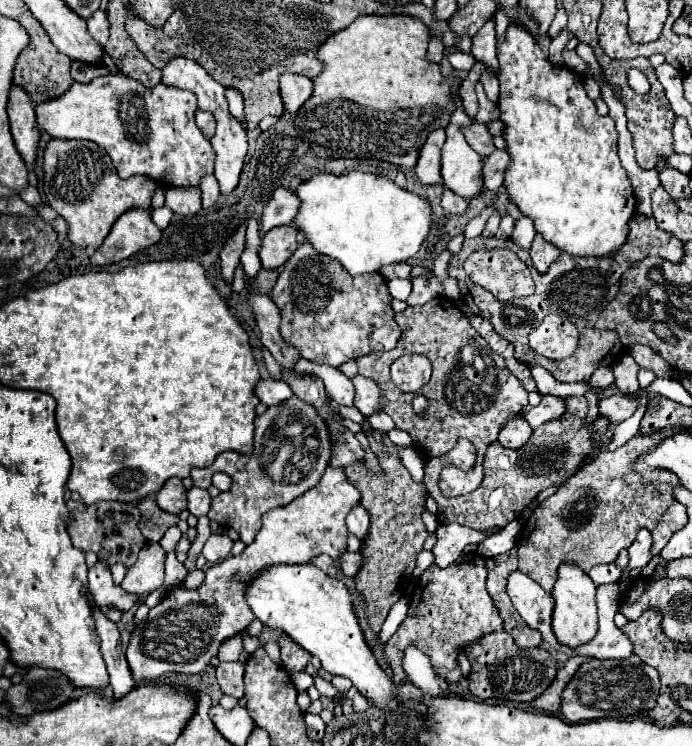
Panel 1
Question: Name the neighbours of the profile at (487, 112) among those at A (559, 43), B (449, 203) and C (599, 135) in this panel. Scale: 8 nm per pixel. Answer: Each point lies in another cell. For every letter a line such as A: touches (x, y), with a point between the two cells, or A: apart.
A: apart
B: apart
C: touches (500, 109)

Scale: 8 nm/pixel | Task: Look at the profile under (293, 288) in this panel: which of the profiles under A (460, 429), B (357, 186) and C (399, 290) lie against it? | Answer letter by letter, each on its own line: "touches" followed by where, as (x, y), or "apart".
A: touches (393, 346)
B: touches (338, 260)
C: touches (388, 290)

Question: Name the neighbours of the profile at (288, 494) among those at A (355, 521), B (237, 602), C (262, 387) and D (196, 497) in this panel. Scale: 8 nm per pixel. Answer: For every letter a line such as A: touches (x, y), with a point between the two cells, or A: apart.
A: apart
B: touches (286, 504)
C: touches (282, 401)
D: touches (210, 506)

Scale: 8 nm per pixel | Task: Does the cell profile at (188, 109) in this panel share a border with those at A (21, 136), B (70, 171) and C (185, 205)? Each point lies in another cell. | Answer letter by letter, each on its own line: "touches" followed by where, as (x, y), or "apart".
A: touches (35, 118)
B: touches (110, 158)
C: touches (182, 186)

